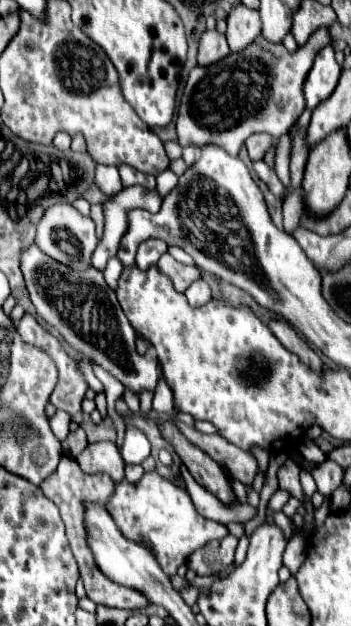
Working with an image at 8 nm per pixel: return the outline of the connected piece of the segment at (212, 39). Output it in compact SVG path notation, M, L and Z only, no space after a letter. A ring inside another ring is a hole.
M206 30L200 38L198 48L198 66L210 66L212 62L218 62L220 58L226 58L230 54L226 36L218 30Z

